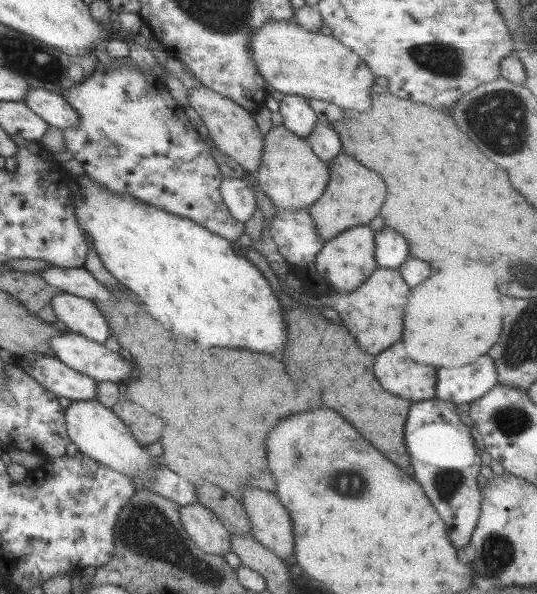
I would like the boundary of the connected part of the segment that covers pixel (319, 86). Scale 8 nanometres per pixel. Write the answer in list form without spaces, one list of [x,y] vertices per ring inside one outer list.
[[[270,19],[250,35],[248,53],[262,82],[277,92],[330,102],[342,110],[370,110],[369,86],[376,77],[366,62],[332,35],[306,30],[295,21]]]

